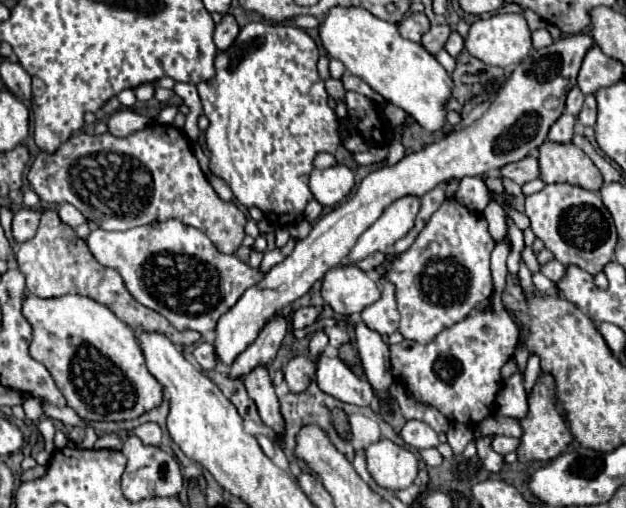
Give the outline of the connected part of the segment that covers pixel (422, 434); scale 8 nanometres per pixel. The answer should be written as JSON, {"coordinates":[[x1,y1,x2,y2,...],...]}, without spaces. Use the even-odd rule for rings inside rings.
{"coordinates":[[407,420,407,424,401,430,401,438,405,440,405,444,409,444,415,450,425,450,425,448,431,448,431,446,439,446,437,432,421,420]]}

